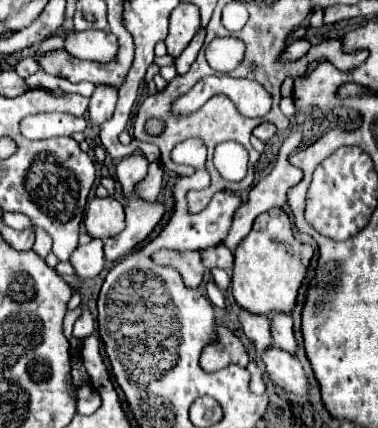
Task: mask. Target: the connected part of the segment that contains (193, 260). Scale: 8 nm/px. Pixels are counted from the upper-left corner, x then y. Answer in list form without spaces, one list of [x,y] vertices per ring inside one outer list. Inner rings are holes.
[[[160,249],[152,255],[152,261],[156,261],[158,265],[168,265],[180,271],[184,283],[192,289],[200,287],[202,279],[204,279],[204,265],[200,261],[200,253],[192,251],[192,253],[176,253],[172,249]]]

